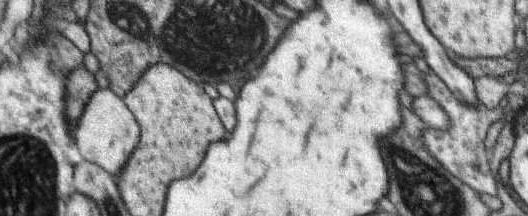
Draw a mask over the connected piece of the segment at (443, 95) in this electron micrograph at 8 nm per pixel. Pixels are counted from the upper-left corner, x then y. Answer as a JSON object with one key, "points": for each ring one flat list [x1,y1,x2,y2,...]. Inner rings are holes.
{"points":[[433,72,421,74,426,84,427,96,434,99,451,120,451,127,444,132,426,127,422,131,422,144,428,154,463,185,472,189,477,195,496,196,498,192,498,172,493,172,493,156,491,150,485,148,485,140,489,140,489,128,497,124,507,109,485,109,479,102,475,107,463,105,457,101]]}

